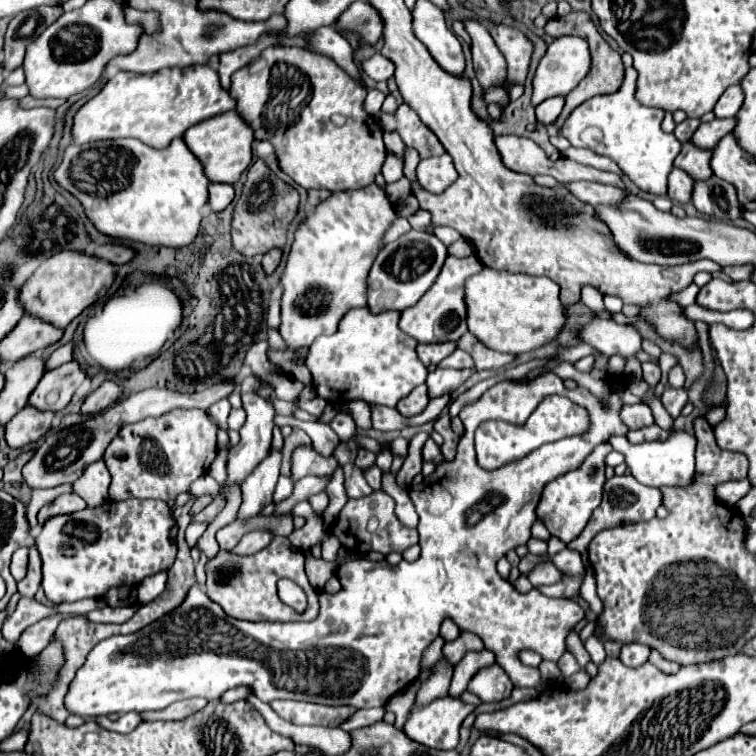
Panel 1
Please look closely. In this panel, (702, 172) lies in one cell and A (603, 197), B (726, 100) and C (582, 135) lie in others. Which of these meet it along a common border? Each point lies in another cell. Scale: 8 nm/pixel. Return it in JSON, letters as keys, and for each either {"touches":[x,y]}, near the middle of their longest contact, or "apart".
{"A":"apart","B":"apart","C":{"touches":[677,155]}}

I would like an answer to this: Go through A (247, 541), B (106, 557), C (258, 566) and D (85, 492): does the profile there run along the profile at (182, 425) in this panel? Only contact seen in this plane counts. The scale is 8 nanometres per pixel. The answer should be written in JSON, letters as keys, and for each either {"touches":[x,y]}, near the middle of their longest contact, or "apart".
{"A":"apart","B":{"touches":[139,498]},"C":"apart","D":{"touches":[109,474]}}

